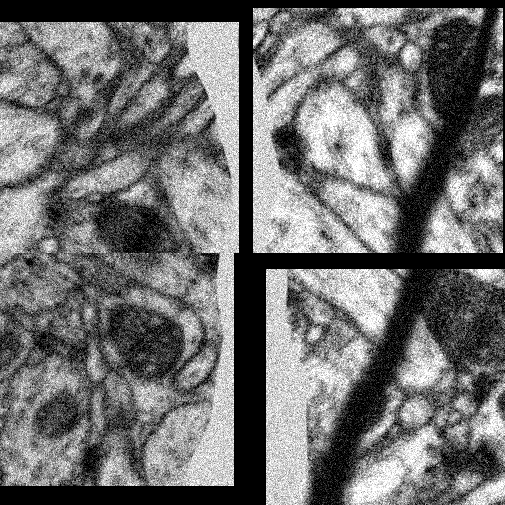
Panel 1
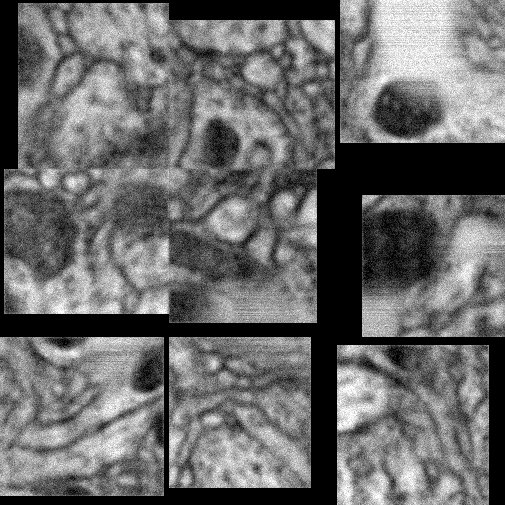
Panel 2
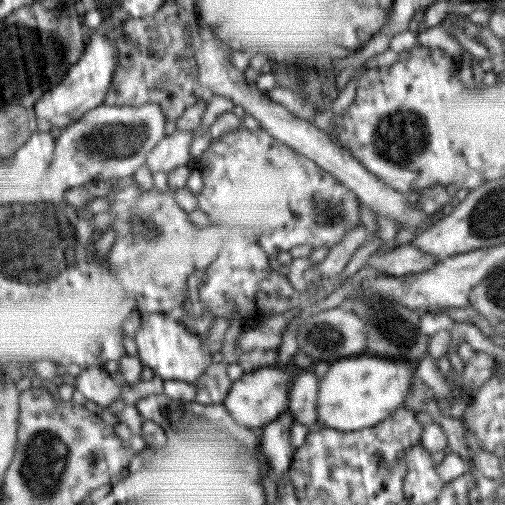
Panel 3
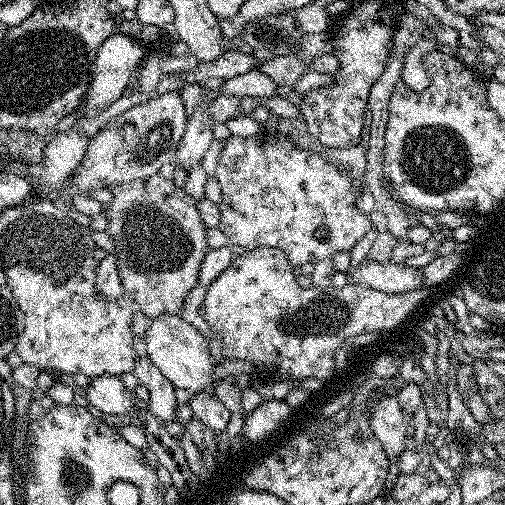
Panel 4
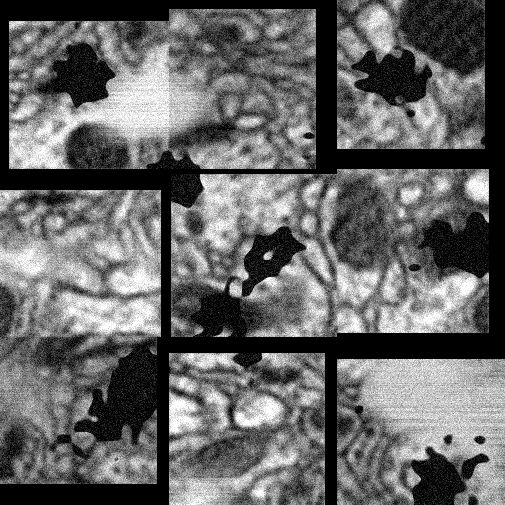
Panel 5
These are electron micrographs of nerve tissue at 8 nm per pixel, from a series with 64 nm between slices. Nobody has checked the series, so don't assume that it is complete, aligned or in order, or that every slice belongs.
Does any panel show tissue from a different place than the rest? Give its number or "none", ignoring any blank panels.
1

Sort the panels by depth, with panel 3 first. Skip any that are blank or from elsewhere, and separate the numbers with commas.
3, 2, 4, 5

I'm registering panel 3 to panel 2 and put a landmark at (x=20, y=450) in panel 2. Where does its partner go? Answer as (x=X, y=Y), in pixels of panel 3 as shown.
(x=353, y=273)

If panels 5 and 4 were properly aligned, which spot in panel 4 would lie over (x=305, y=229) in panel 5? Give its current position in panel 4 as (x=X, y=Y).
(x=220, y=243)

